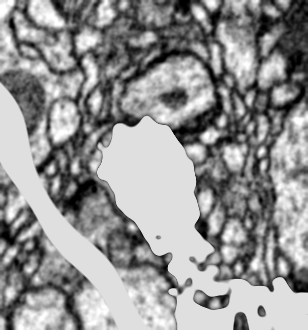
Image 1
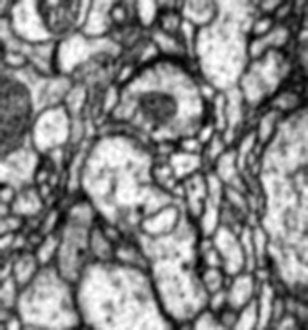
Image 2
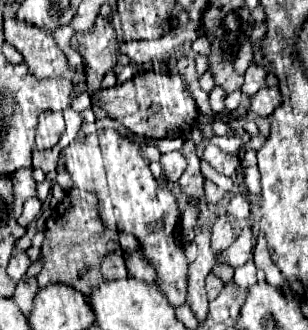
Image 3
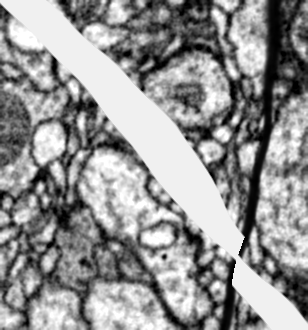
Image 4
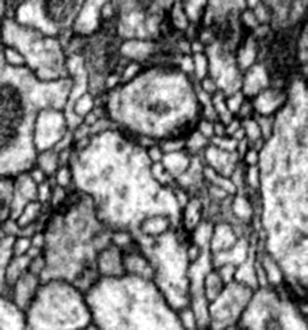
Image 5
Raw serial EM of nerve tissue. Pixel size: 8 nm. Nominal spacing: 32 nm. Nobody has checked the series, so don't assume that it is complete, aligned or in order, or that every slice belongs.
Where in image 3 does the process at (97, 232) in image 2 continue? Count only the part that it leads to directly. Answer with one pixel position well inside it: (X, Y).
(113, 267)

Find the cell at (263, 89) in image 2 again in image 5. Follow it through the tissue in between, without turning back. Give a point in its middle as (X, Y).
(258, 78)

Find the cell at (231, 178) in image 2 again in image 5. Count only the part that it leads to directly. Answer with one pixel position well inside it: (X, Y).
(224, 162)

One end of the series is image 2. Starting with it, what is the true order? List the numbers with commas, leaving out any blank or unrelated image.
2, 4, 1, 5, 3

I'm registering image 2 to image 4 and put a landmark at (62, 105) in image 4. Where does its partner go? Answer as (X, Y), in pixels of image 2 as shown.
(66, 92)

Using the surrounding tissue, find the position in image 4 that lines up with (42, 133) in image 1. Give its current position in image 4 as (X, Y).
(26, 155)

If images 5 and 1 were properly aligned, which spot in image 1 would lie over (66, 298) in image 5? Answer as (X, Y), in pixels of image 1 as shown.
(54, 305)

